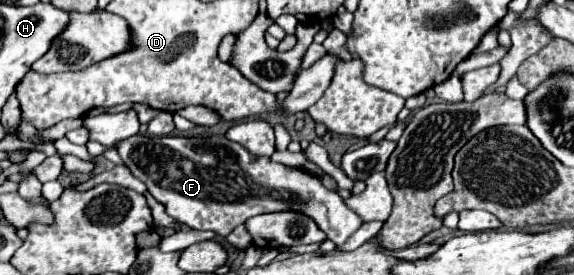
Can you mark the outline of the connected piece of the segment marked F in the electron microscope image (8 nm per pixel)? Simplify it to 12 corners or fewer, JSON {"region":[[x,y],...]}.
{"region":[[224,135],[114,147],[180,223],[226,237],[290,209],[342,245],[362,219],[316,175]]}

